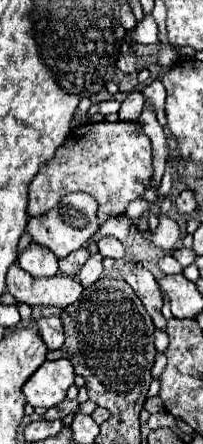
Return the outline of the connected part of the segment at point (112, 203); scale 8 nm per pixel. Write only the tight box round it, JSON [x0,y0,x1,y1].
[27,122,151,224]

